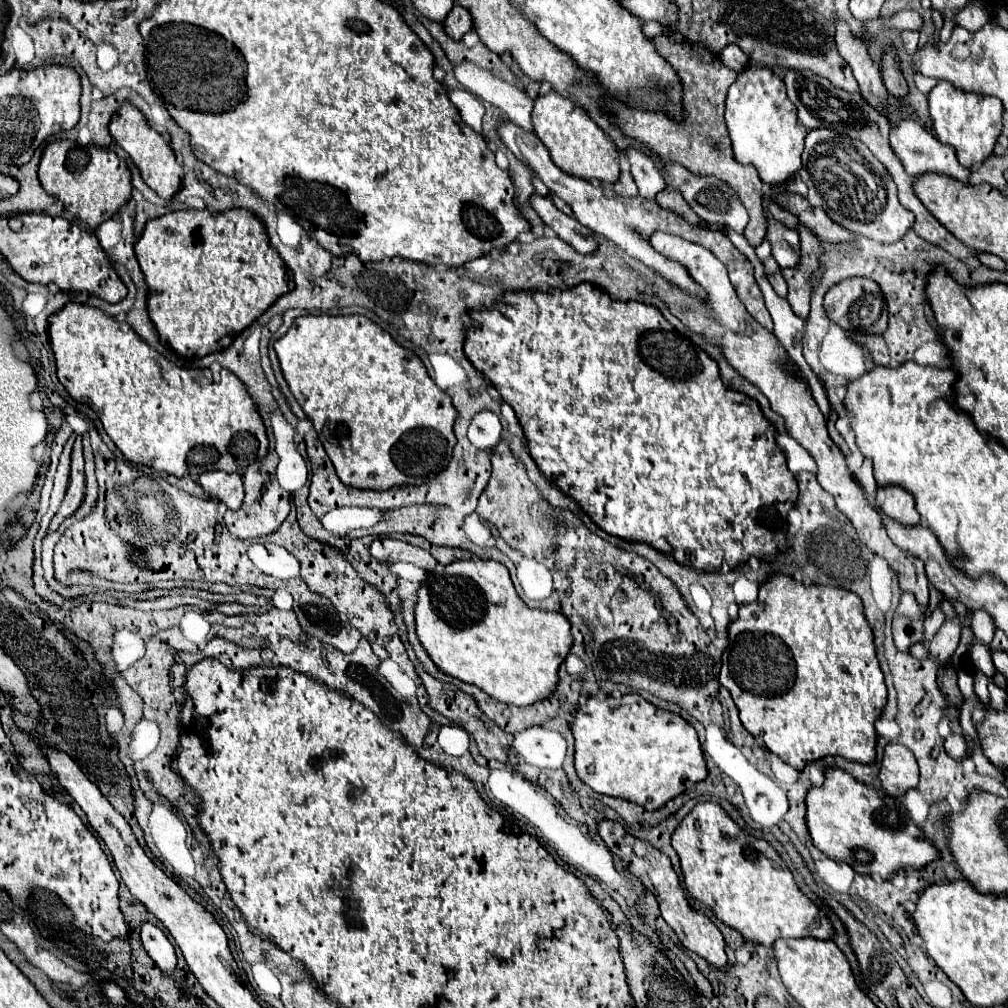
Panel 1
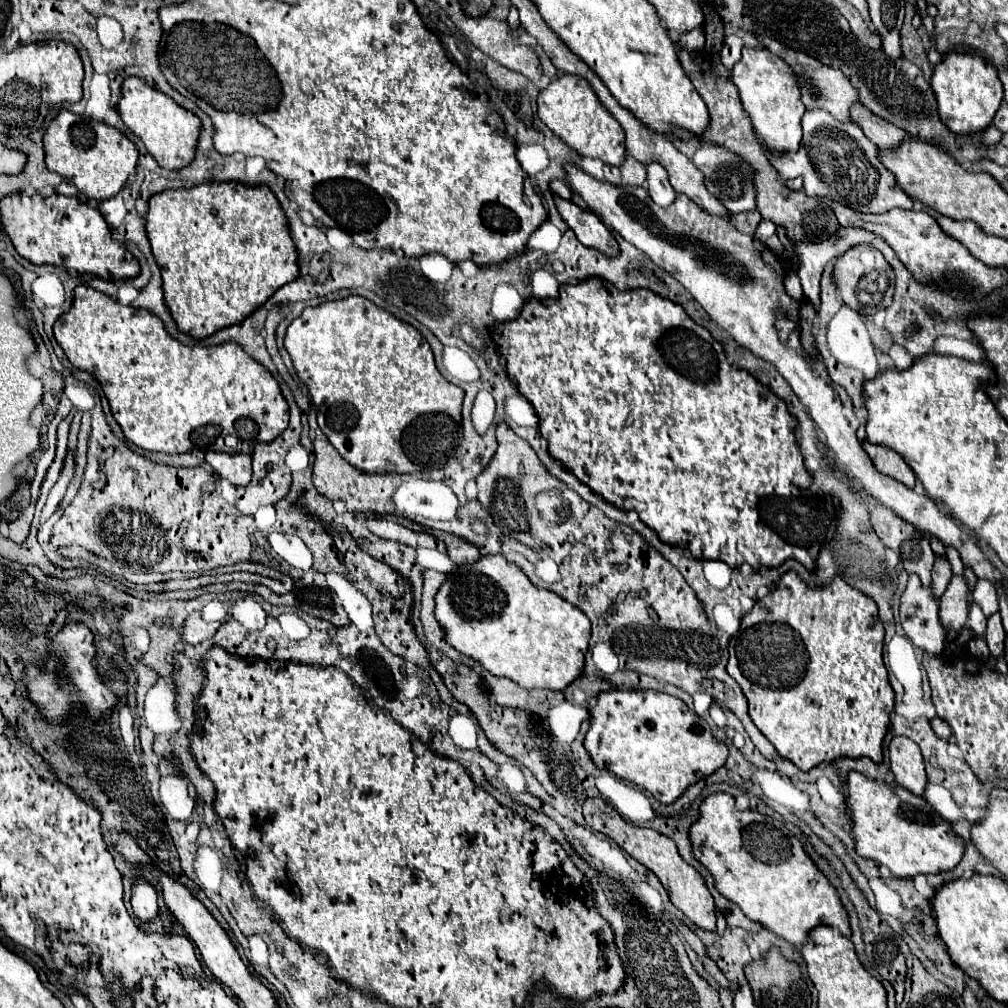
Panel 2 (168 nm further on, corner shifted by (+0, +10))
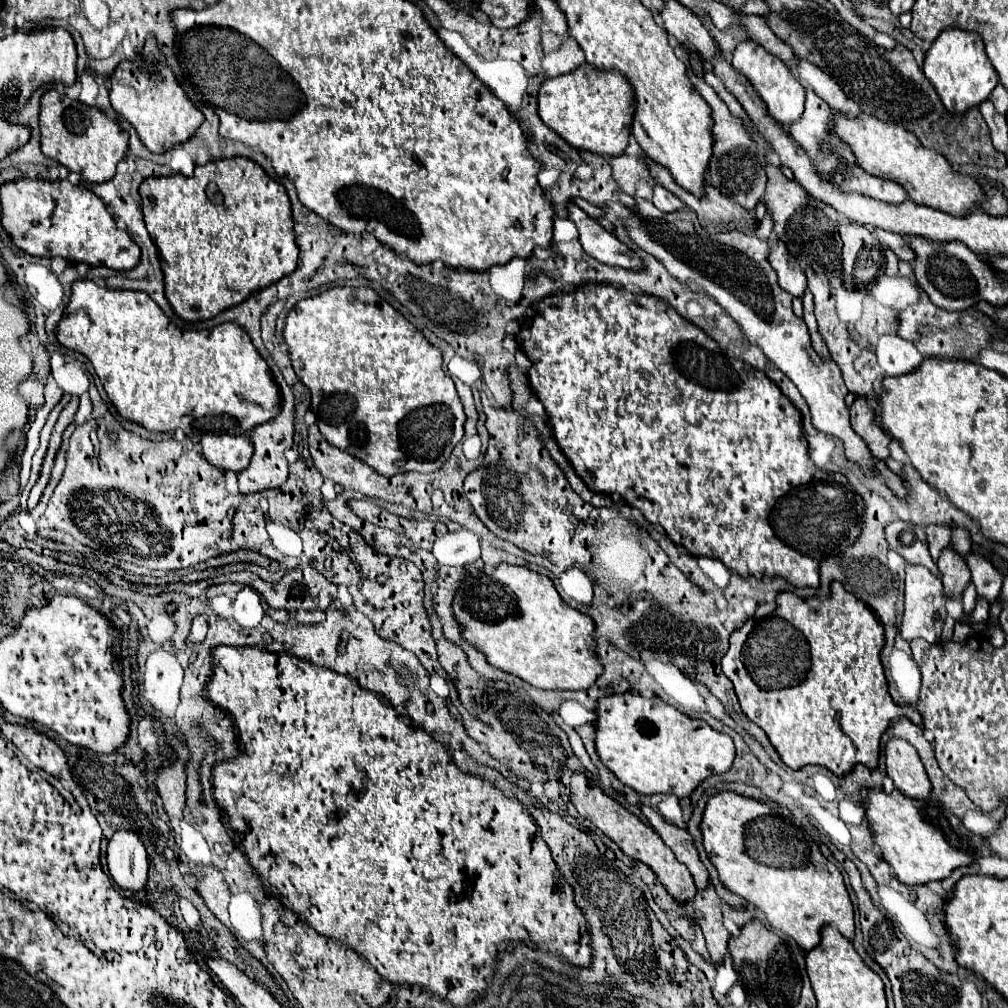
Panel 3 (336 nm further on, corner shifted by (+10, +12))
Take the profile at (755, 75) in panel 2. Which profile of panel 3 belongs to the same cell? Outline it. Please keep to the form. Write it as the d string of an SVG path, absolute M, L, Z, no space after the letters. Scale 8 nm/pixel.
M744 41L736 47L734 51L734 59L732 59L732 65L738 73L742 73L750 83L752 87L758 91L758 95L766 101L768 105L768 113L782 125L786 123L794 123L800 119L802 111L804 111L804 97L806 97L806 91L802 87L802 83L798 81L798 77L784 65L782 59L778 59L776 55L768 53L762 45L754 43L754 41Z

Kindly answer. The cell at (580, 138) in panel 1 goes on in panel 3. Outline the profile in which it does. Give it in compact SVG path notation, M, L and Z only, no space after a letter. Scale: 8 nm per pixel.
M584 63L570 73L550 77L542 83L538 95L538 113L542 121L570 145L614 157L622 155L628 147L634 117L634 89L622 73L602 71Z

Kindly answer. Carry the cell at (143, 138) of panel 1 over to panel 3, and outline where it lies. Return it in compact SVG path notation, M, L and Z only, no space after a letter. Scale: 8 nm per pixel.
M146 37L146 45L142 53L134 61L124 59L118 63L118 67L112 73L110 101L112 107L134 125L142 143L154 153L164 153L170 147L188 141L190 135L204 121L202 111L194 105L194 101L176 81L154 37Z

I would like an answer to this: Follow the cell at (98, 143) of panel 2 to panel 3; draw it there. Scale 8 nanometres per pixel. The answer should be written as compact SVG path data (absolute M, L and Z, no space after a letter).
M48 89L40 99L40 133L42 153L66 165L70 171L80 173L86 183L112 179L118 161L122 161L128 151L128 133L122 131L116 121L110 121L98 107L68 99L56 89Z

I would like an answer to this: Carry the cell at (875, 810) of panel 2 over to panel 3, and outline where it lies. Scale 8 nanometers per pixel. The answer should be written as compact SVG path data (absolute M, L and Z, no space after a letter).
M898 789L892 793L870 791L870 805L866 807L866 819L870 821L874 841L882 851L884 861L894 869L896 877L906 885L926 885L930 881L942 881L958 867L970 865L980 857L992 855L988 841L964 827L964 823L948 811L942 817L940 803L932 799L910 799Z

